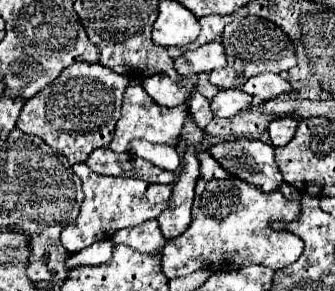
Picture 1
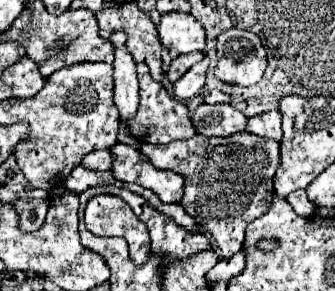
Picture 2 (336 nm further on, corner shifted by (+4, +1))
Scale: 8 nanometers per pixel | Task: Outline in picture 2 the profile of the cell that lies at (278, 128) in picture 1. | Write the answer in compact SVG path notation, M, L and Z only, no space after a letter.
M268 111L268 113L262 113L262 115L256 115L256 117L248 119L246 131L254 133L254 135L260 135L260 137L268 137L268 139L280 141L282 139L280 123L282 123L280 111Z

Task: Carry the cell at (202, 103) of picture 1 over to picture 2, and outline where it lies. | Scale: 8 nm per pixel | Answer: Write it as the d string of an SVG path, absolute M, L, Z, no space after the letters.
M98 149L98 151L92 151L84 157L84 165L88 165L90 169L106 171L112 167L112 163L114 163L114 155L110 149Z

